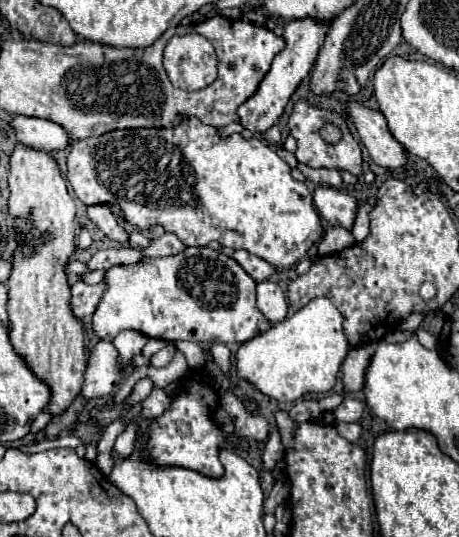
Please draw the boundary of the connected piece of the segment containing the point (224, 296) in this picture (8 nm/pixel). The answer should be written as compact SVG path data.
M186 247L172 257L110 267L104 279L108 291L94 311L92 329L108 341L124 329L134 329L164 341L246 343L254 333L270 329L270 321L256 307L256 281L222 251Z

